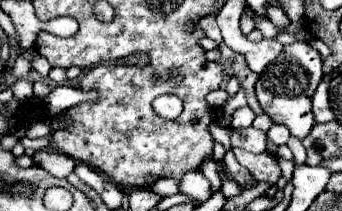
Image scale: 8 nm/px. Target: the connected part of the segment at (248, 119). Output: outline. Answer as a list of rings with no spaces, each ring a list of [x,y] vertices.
[[[241,106],[241,108],[237,108],[237,110],[233,112],[231,128],[247,128],[247,126],[251,126],[253,118],[255,118],[253,110],[251,110],[249,106]]]

